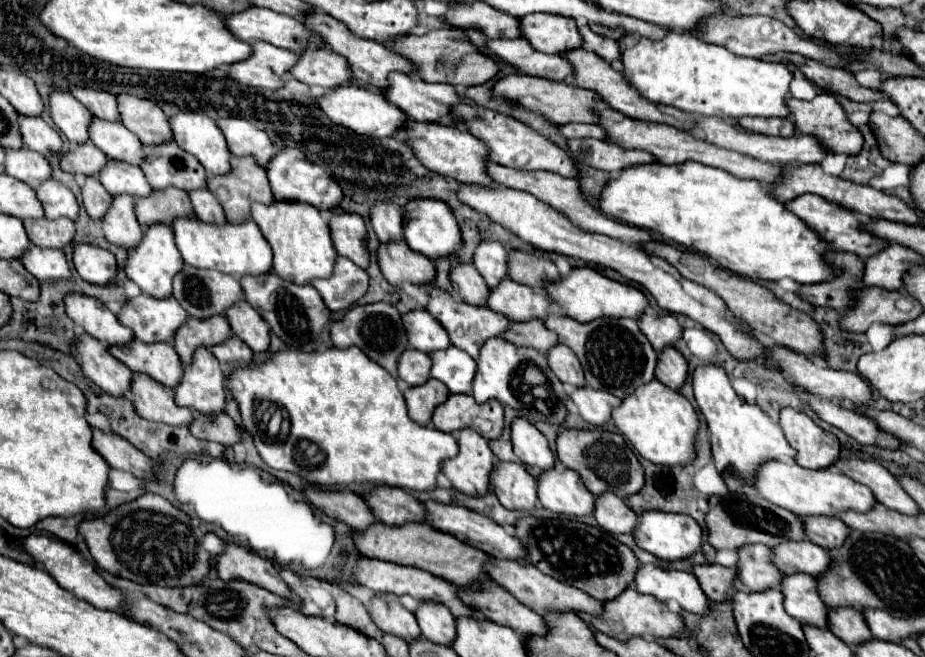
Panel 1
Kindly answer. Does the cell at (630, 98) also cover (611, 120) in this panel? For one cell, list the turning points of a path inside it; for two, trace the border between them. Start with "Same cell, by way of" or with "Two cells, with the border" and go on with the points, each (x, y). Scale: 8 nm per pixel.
Two cells, with the border (602, 106), (609, 106), (612, 110), (617, 110), (626, 116), (638, 120), (671, 124), (680, 130), (691, 131)

